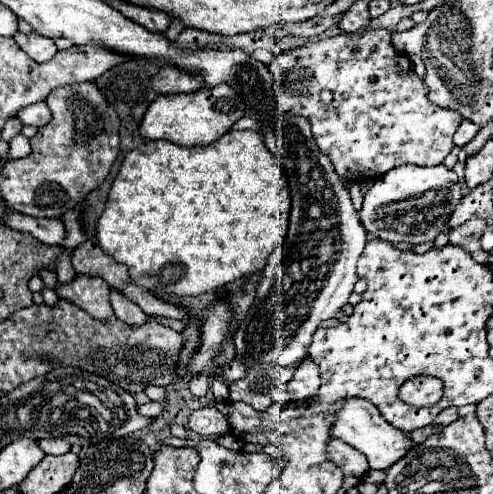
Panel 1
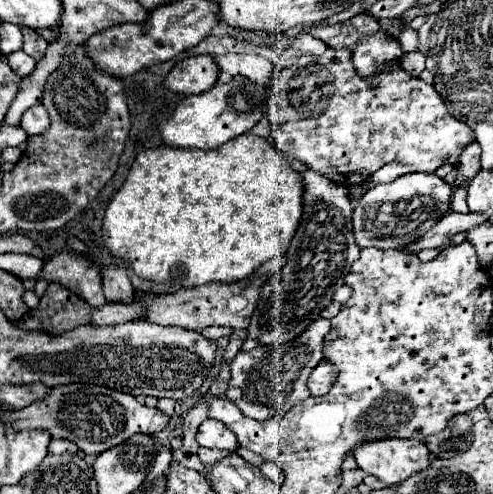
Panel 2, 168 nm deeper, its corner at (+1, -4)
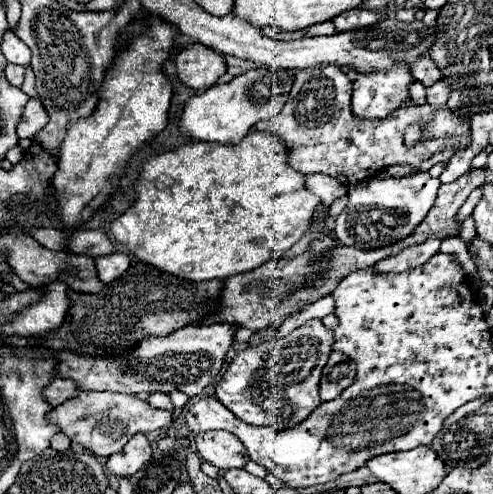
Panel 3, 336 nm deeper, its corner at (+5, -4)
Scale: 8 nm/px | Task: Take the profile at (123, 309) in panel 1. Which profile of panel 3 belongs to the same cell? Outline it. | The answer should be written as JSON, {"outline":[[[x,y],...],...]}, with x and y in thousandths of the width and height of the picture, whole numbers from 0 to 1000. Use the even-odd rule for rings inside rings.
{"outline":[[[254,512],[209,516],[209,520],[193,524],[193,536],[197,536],[201,565],[209,573],[225,573],[229,565],[245,561],[258,549],[258,540],[262,540],[262,516],[254,516]]]}

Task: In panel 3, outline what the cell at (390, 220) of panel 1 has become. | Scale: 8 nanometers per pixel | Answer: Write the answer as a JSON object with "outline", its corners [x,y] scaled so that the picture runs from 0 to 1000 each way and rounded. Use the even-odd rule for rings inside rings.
{"outline":[[[846,350],[826,362],[748,362],[708,383],[704,427],[680,443],[680,484],[712,500],[769,500],[801,492],[838,472],[882,411],[895,366],[870,350]]]}

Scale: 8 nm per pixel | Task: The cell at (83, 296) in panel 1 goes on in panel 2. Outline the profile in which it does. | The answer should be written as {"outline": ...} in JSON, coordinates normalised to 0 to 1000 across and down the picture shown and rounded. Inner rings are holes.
{"outline":[[[116,512],[87,536],[79,561],[95,565],[99,573],[120,573],[152,597],[160,589],[160,601],[185,621],[209,621],[217,613],[205,581],[205,540],[197,545],[197,532],[176,520]]]}

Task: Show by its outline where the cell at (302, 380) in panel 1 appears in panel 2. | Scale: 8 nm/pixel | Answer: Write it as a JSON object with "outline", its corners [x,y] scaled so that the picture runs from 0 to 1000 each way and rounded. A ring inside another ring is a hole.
{"outline":[[[651,731],[623,767],[623,787],[631,791],[631,800],[659,800],[680,767],[680,755],[684,751],[667,731]]]}

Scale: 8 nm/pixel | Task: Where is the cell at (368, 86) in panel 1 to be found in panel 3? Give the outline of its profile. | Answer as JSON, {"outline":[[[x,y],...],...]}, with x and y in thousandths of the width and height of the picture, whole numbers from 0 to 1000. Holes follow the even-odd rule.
{"outline":[[[639,136],[606,144],[594,164],[594,180],[570,229],[546,245],[525,245],[521,265],[550,265],[570,277],[586,298],[586,334],[615,354],[659,350],[680,358],[696,374],[716,374],[740,362],[757,362],[769,346],[793,334],[842,334],[866,326],[878,310],[895,306],[911,285],[923,285],[927,306],[943,302],[951,285],[951,257],[931,245],[907,217],[878,225],[878,217],[846,217],[834,200],[801,225],[789,241],[732,245],[712,229],[712,164],[688,136]],[[834,249],[854,249],[854,285],[826,302],[817,269]]]}

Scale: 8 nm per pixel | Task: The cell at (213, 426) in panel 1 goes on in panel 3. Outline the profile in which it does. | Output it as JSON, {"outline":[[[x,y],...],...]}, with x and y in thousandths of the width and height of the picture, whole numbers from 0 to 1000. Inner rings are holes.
{"outline":[[[416,872],[396,881],[396,901],[412,933],[436,941],[448,953],[493,949],[505,933],[497,901],[456,872]]]}

